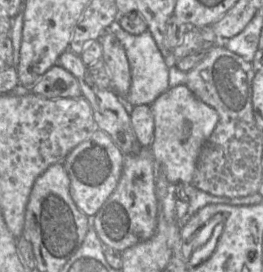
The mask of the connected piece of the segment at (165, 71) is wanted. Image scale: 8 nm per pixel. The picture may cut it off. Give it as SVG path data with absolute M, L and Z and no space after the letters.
M118 23L111 27L111 30L123 45L130 65L131 86L123 99L124 102L130 107L151 105L169 89L169 60L162 55L149 30L140 35L133 35L122 29Z

